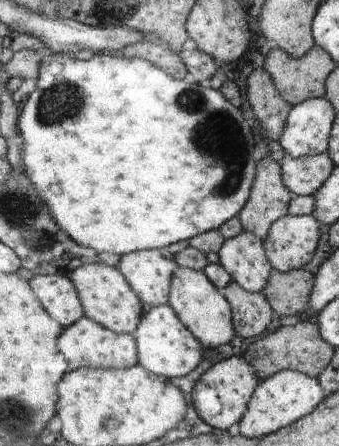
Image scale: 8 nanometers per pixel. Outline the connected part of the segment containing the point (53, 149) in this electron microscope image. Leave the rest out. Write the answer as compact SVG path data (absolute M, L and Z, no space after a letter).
M45 51L37 78L38 84L28 95L18 118L18 130L23 138L24 151L19 160L24 165L24 174L30 176L34 190L42 198L42 204L47 205L48 214L54 218L60 230L74 242L98 252L114 253L119 257L139 250L161 249L173 242L182 242L198 234L219 229L221 224L237 216L250 198L256 172L257 160L254 155L256 138L241 109L232 106L219 89L204 88L197 83L189 84L182 79L172 78L144 59L106 56L102 53L94 53L92 58L83 61L64 53Z

